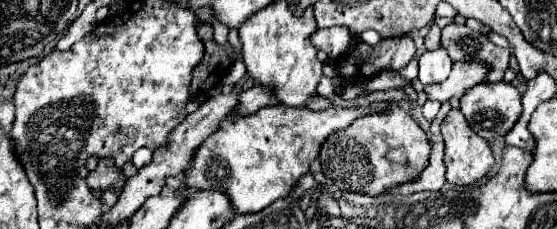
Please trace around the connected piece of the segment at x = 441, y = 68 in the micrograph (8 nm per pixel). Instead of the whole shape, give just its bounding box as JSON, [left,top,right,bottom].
[418,45,452,84]

